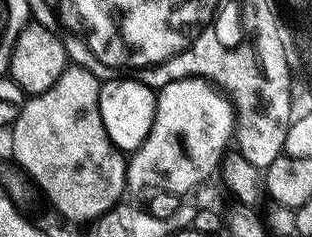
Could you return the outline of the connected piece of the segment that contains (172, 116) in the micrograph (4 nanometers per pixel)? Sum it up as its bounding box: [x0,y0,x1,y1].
[125,79,235,197]

